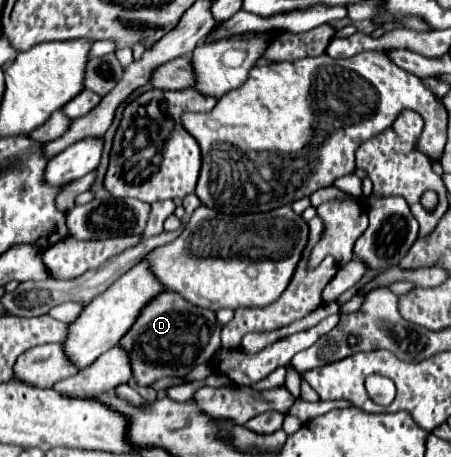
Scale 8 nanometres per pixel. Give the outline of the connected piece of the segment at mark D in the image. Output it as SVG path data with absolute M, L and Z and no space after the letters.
M160 292L132 324L132 330L120 340L120 348L128 352L134 380L138 386L152 386L166 376L186 376L194 366L212 360L212 354L220 350L220 324L212 310L204 310L188 304L174 292Z

